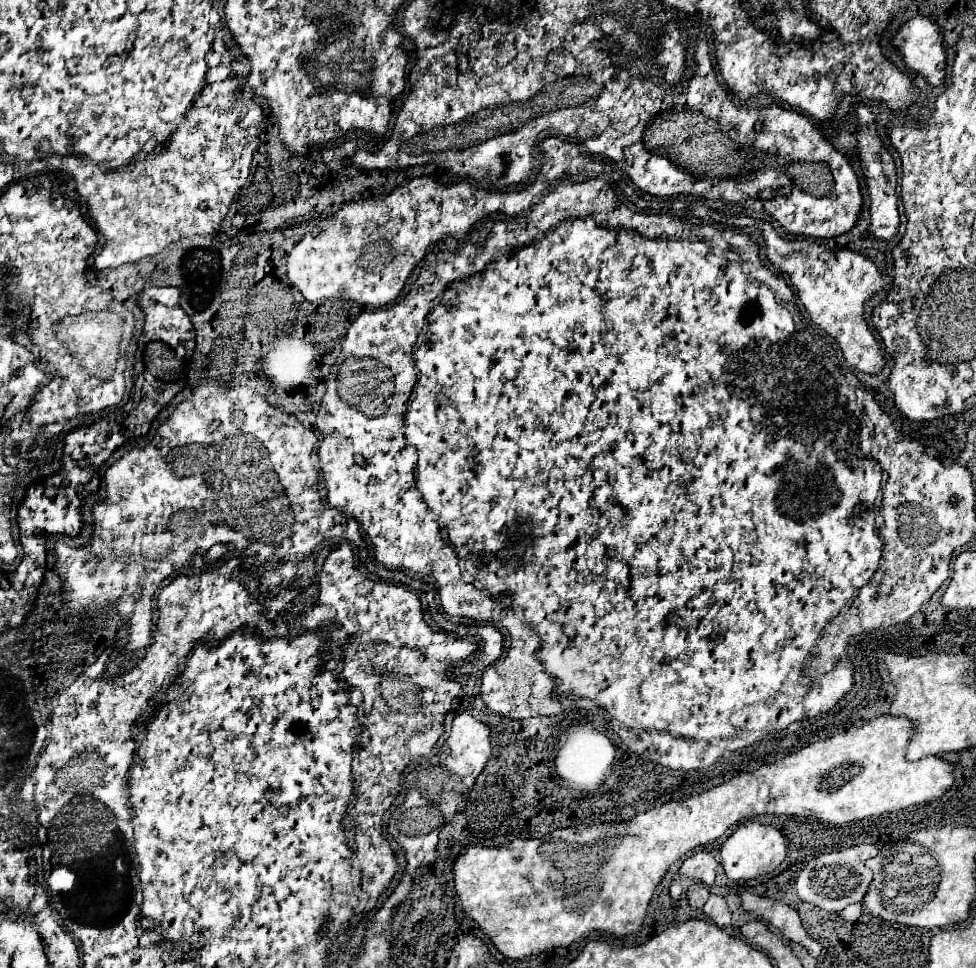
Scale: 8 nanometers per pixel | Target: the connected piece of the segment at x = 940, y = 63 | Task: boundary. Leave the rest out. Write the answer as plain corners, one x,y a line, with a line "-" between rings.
913,18
909,20
899,32
897,36
893,38
893,46
899,48
899,52
903,54
905,58
905,64
919,72
921,76
925,76
929,80
929,84
933,86
943,86
945,82
945,66
947,66
947,54
945,54
945,46
943,46
945,38
943,38
943,32
941,28
937,26
937,22
933,22
931,18

